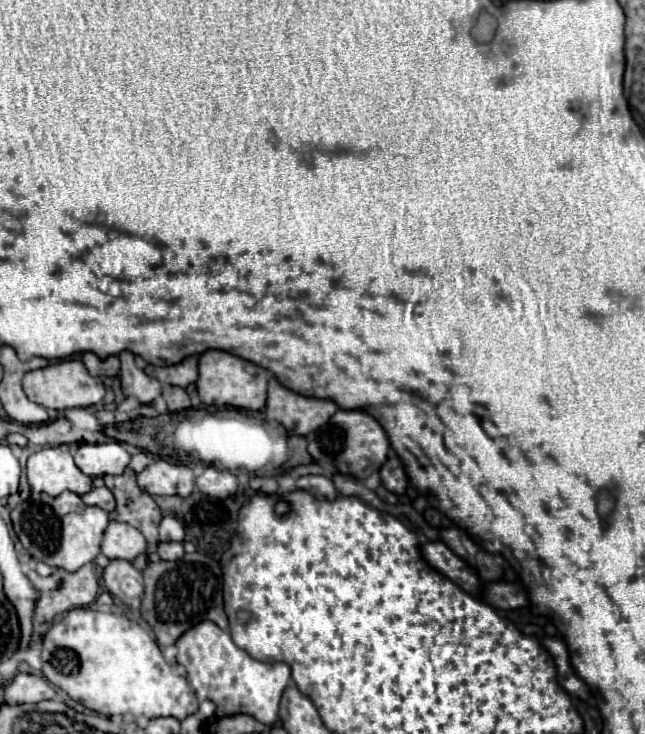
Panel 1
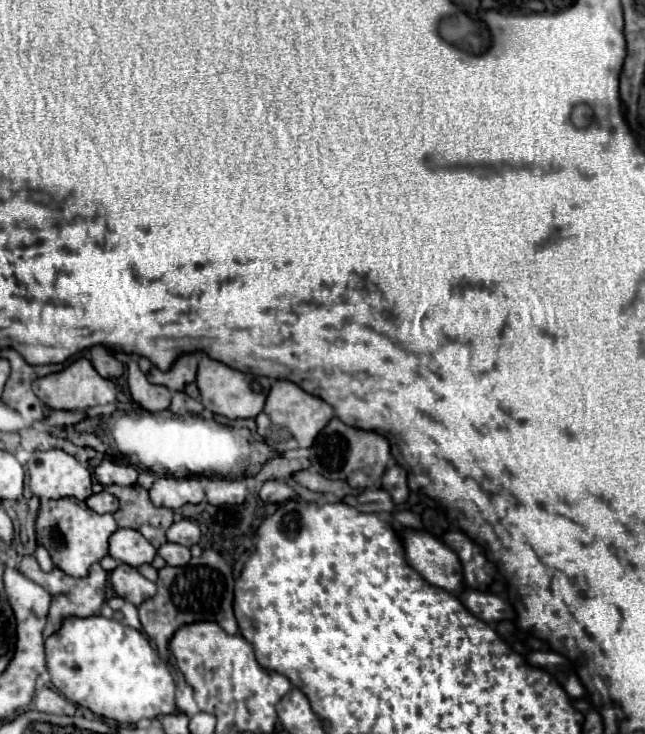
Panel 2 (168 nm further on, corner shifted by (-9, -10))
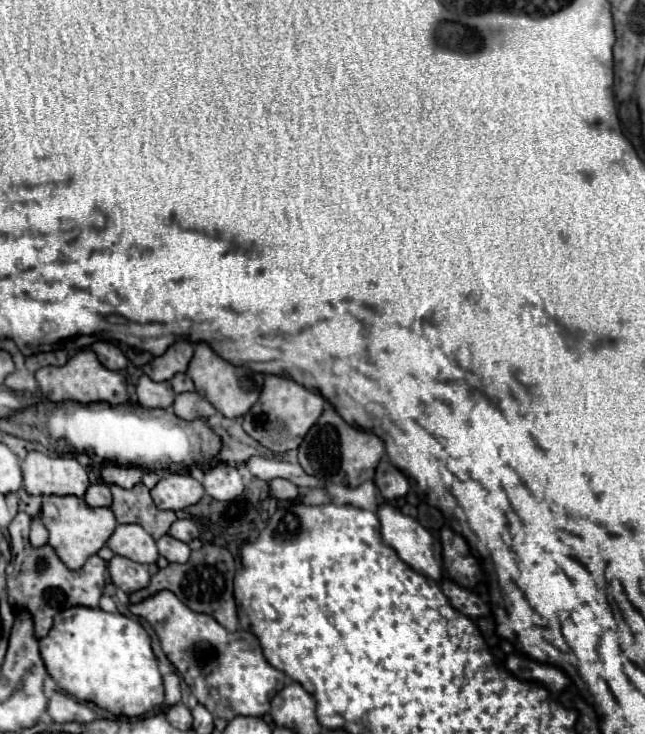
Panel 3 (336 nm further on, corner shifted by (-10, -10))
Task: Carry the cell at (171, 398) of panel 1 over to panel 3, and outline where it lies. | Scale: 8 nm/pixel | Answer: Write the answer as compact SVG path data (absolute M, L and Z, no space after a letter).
M183 392L183 394L177 394L175 402L173 402L173 408L175 408L175 414L183 420L195 420L195 418L209 418L213 416L217 410L203 398L199 396L197 392Z

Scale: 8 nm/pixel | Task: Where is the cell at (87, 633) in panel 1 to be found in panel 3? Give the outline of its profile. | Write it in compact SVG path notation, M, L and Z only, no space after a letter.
M73 606L55 616L53 628L47 638L39 640L39 648L49 676L59 684L61 690L69 692L77 700L93 702L103 710L129 718L143 716L163 702L163 680L159 674L159 662L151 648L151 636L139 620L133 620L119 612L105 612L101 608Z

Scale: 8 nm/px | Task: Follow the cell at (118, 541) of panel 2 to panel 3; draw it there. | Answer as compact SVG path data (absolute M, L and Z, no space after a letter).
M119 524L111 538L107 540L107 546L115 554L125 556L139 564L151 564L157 562L159 558L155 540L143 530L143 526L135 524Z

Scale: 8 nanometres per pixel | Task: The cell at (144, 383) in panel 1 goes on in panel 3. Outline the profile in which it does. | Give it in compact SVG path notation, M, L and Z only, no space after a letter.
M147 376L139 378L137 384L137 398L141 406L147 408L167 408L175 400L175 392L169 382L153 382Z

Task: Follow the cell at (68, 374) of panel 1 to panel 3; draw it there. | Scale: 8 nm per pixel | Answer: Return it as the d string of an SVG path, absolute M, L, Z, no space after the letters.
M81 350L73 358L67 360L65 366L45 366L37 374L37 382L41 386L41 392L53 400L75 400L81 404L87 402L109 402L109 404L125 404L127 402L127 382L121 372L107 370L95 356L93 350Z

